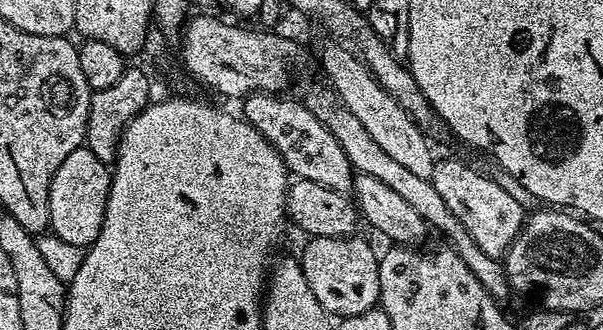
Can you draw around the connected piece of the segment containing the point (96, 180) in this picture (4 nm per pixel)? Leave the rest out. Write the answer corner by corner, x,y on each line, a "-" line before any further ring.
85,144
68,152
64,164
60,164
60,168
56,168
56,176
52,176
50,230
55,236
83,248
94,243
104,224
111,177
111,167
99,160

